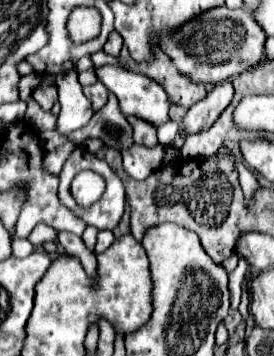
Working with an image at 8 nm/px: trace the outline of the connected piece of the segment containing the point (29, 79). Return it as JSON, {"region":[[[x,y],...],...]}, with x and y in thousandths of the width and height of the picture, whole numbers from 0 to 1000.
{"region":[[[106,208],[106,213],[84,213],[77,230],[69,230],[69,258],[77,258],[77,281],[99,281],[106,264],[142,242],[150,230],[150,213],[142,208]]]}

